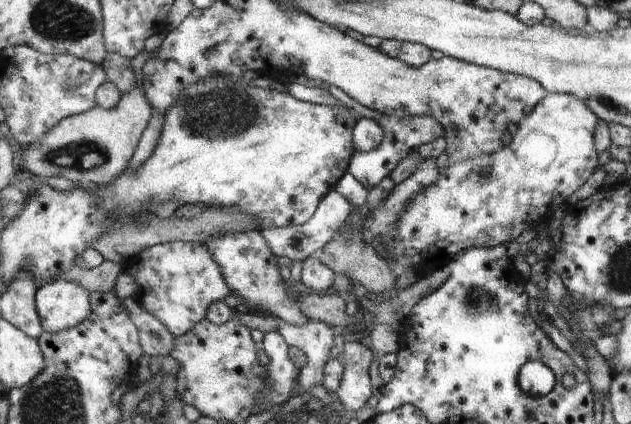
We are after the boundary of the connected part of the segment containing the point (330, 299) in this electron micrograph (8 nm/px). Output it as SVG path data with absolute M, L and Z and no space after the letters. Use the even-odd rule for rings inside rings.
M303 294L301 311L308 320L324 322L337 330L351 324L345 300L336 294Z

